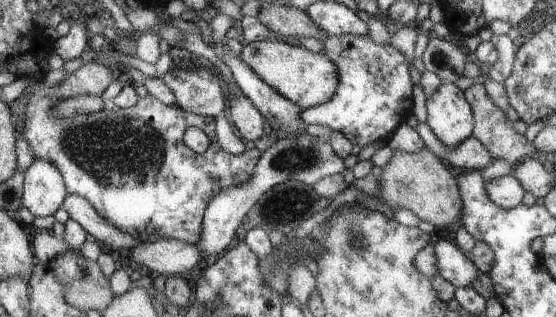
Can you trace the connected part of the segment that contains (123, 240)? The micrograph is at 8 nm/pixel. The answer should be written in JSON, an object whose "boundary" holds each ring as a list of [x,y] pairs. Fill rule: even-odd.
{"boundary":[[[67,194],[61,208],[68,212],[70,219],[82,226],[90,238],[111,246],[114,254],[121,250],[132,250],[138,244],[143,244],[142,240],[136,240],[130,234],[120,232],[109,220],[104,220],[101,213],[82,196]]]}

